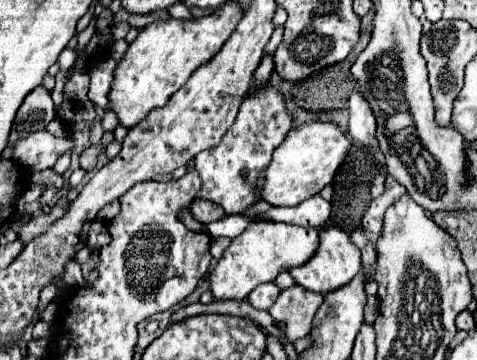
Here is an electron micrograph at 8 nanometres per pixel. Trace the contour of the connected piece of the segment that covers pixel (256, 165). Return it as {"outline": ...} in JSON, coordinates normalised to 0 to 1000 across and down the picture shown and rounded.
{"outline":[[[564,231],[535,253],[522,253],[497,314],[488,353],[468,375],[463,397],[438,419],[421,419],[409,436],[409,469],[426,497],[421,547],[463,569],[476,597],[505,592],[530,569],[543,486],[564,464],[572,414],[602,381],[614,353],[614,319],[602,308],[593,258]]]}

